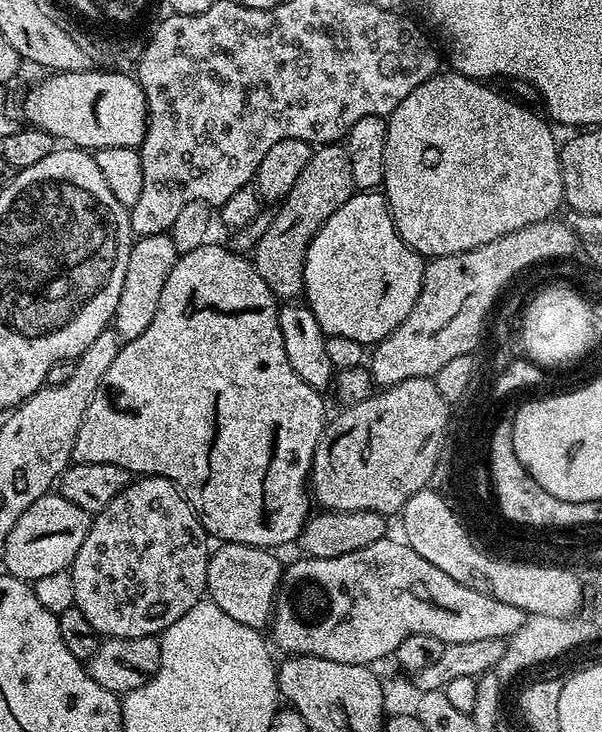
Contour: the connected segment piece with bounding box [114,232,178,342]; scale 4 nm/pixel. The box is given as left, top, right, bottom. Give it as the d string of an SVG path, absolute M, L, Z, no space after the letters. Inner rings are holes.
M168 232L133 239L126 279L122 281L122 294L118 298L114 317L114 330L120 335L121 341L138 338L138 334L150 326L158 310L158 298L162 298L162 286L166 286L166 278L170 278L170 270L174 270L177 259L178 253Z

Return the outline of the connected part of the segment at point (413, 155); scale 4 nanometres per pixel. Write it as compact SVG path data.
M455 70L441 71L432 76L422 86L410 90L402 102L387 117L388 133L386 134L386 174L382 191L384 199L388 202L388 208L392 211L392 221L396 224L396 232L407 242L408 247L419 252L421 257L435 258L438 256L453 256L459 252L469 252L483 244L494 242L506 234L510 234L519 228L530 226L534 222L553 219L556 212L564 204L564 183L562 182L562 170L560 169L560 144L554 133L548 129L549 121L543 115L535 116L528 108L499 96L494 89L488 88L487 83L473 80L470 76L463 76Z

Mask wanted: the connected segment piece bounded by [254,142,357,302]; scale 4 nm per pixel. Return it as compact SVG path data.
M336 142L319 145L313 151L310 162L306 162L306 170L302 170L302 174L298 174L298 182L294 182L294 190L290 190L287 198L279 201L280 213L277 211L273 215L266 234L262 234L262 238L256 243L254 249L254 263L258 274L281 301L295 301L299 297L296 295L299 292L301 295L305 291L304 263L308 253L308 243L318 234L320 227L328 221L330 214L334 214L334 210L338 210L344 205L356 191L354 174L350 174L350 154L347 147Z

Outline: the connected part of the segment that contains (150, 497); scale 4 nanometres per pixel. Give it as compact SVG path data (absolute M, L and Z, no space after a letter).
M141 475L133 479L102 511L95 513L85 541L73 558L74 605L101 637L138 638L164 632L182 614L205 599L208 591L210 537L188 497L165 476Z

